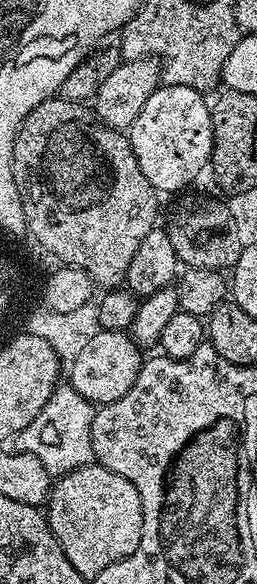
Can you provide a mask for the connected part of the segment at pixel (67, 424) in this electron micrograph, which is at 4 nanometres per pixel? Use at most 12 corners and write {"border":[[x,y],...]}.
{"border":[[57,385],[16,443],[59,477],[93,462],[94,405]]}

